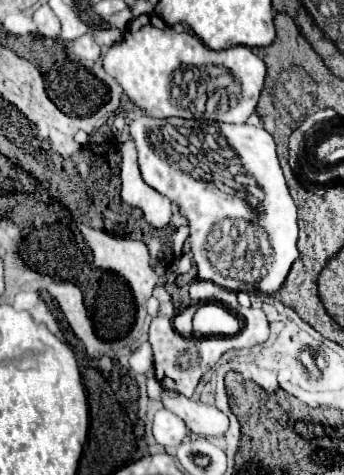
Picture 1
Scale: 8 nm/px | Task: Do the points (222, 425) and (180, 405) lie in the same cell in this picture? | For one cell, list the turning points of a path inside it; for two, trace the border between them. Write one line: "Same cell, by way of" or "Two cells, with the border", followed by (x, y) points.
Same cell, by way of (201, 419)

